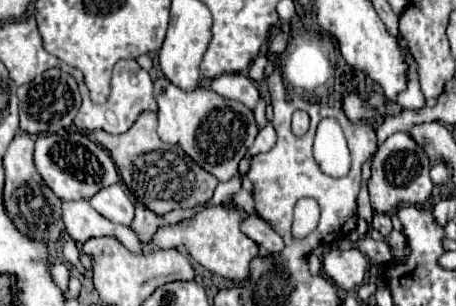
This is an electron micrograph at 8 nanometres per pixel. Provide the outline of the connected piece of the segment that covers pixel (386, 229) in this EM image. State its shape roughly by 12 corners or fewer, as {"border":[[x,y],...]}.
{"border":[[375,214],[373,226],[383,236],[393,230],[387,214]]}

